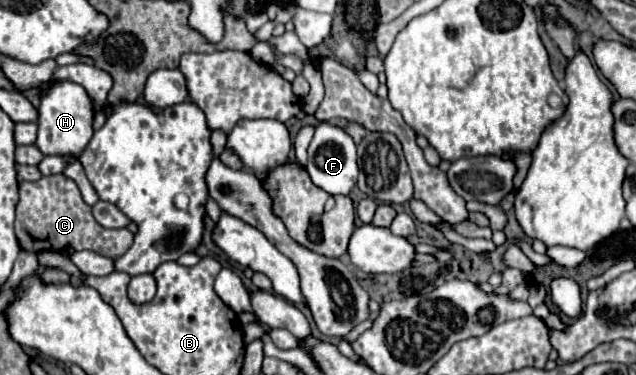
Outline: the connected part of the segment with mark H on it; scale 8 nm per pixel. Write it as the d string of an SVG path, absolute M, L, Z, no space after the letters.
M53 79L45 95L41 97L39 105L39 131L37 131L37 141L35 145L43 155L57 155L57 153L69 153L69 155L79 155L81 149L89 143L93 137L93 101L89 99L87 91L73 83L73 81L63 81L63 79Z

